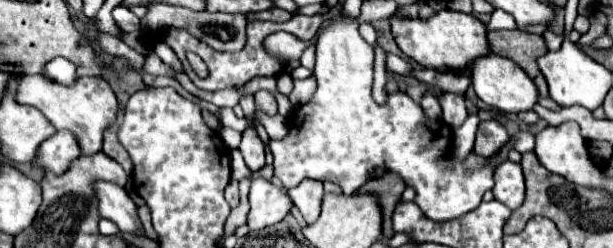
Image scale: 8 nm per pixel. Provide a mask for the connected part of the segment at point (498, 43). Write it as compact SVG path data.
M489 30L487 34L491 42L491 52L503 58L513 60L517 66L525 70L525 74L535 82L539 88L539 96L547 98L547 82L537 68L537 58L547 52L545 40L539 34L523 34L519 30Z

